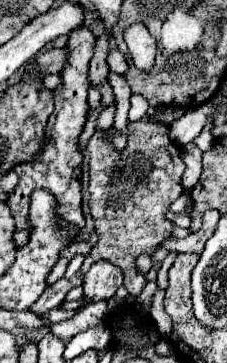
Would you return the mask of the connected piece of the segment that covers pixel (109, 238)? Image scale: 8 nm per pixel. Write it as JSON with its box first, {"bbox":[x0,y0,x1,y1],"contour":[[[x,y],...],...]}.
{"bbox":[31,116,185,314],"contour":[[[143,116],[137,122],[129,122],[127,124],[127,146],[123,150],[117,150],[113,146],[113,136],[115,136],[115,128],[113,126],[107,132],[97,130],[93,134],[93,138],[89,140],[89,144],[87,144],[89,178],[91,178],[89,180],[89,206],[91,206],[91,214],[93,214],[93,220],[95,220],[95,230],[99,234],[99,242],[91,248],[91,252],[87,254],[87,260],[85,260],[85,264],[81,266],[79,272],[72,278],[69,278],[69,280],[61,278],[55,284],[51,284],[41,294],[39,302],[35,302],[35,306],[31,306],[31,312],[45,314],[45,312],[61,306],[63,300],[65,300],[65,296],[67,296],[67,292],[82,285],[85,273],[97,260],[109,260],[115,266],[119,266],[121,272],[123,272],[123,278],[125,278],[123,286],[133,296],[139,296],[141,290],[143,290],[143,286],[145,286],[145,276],[135,266],[135,260],[141,254],[153,254],[157,250],[157,246],[165,238],[171,238],[171,234],[173,234],[175,224],[171,220],[167,220],[167,212],[169,212],[171,202],[177,200],[181,196],[181,192],[183,192],[179,180],[181,180],[183,170],[185,170],[185,164],[181,160],[181,148],[175,142],[171,142],[171,138],[169,138],[169,126],[151,120],[149,116]]]}

